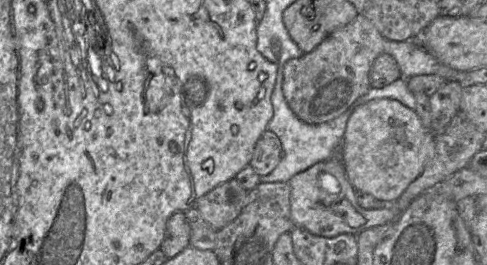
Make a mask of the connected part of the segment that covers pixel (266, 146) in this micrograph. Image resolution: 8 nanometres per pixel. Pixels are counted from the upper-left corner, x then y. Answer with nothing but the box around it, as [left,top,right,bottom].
[249,130,283,176]

